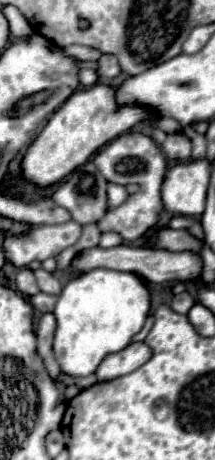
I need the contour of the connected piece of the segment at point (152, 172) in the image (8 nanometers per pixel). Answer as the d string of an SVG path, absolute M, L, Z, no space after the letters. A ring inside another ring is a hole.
M128 132L122 134L118 138L114 138L112 142L108 142L96 156L94 156L94 166L98 166L98 172L108 180L108 182L116 182L116 184L138 184L138 192L128 196L128 200L114 208L112 212L108 212L100 222L98 228L100 232L118 232L124 240L134 242L138 240L146 230L150 230L152 226L156 226L160 212L162 212L162 200L160 200L160 186L164 180L164 172L166 172L166 158L162 154L162 150L158 148L158 144L140 132Z

